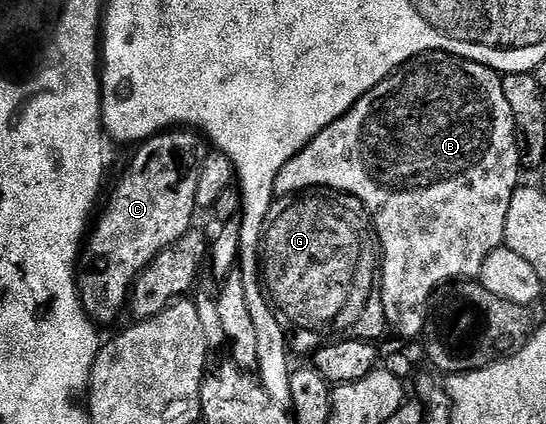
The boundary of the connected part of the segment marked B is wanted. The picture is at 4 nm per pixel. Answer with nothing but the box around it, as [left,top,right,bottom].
[275,52,521,340]

